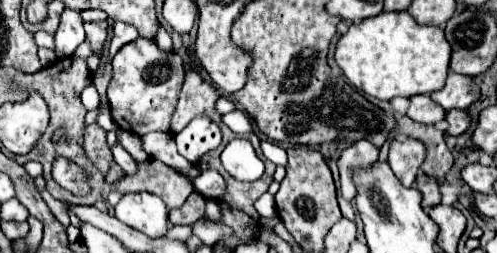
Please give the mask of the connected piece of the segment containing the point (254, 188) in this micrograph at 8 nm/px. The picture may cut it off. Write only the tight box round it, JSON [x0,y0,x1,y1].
[200,125,276,237]

